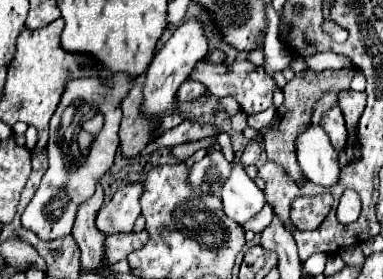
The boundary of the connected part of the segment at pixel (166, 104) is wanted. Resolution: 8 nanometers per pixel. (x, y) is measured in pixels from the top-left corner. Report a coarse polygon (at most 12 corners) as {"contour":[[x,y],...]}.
{"contour":[[194,17],[156,51],[142,109],[160,119],[154,137],[184,121],[178,87],[208,53]]}

